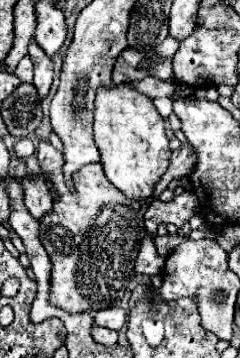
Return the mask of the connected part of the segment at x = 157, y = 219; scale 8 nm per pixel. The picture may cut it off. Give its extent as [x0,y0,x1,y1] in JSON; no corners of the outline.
[145,188,197,236]

